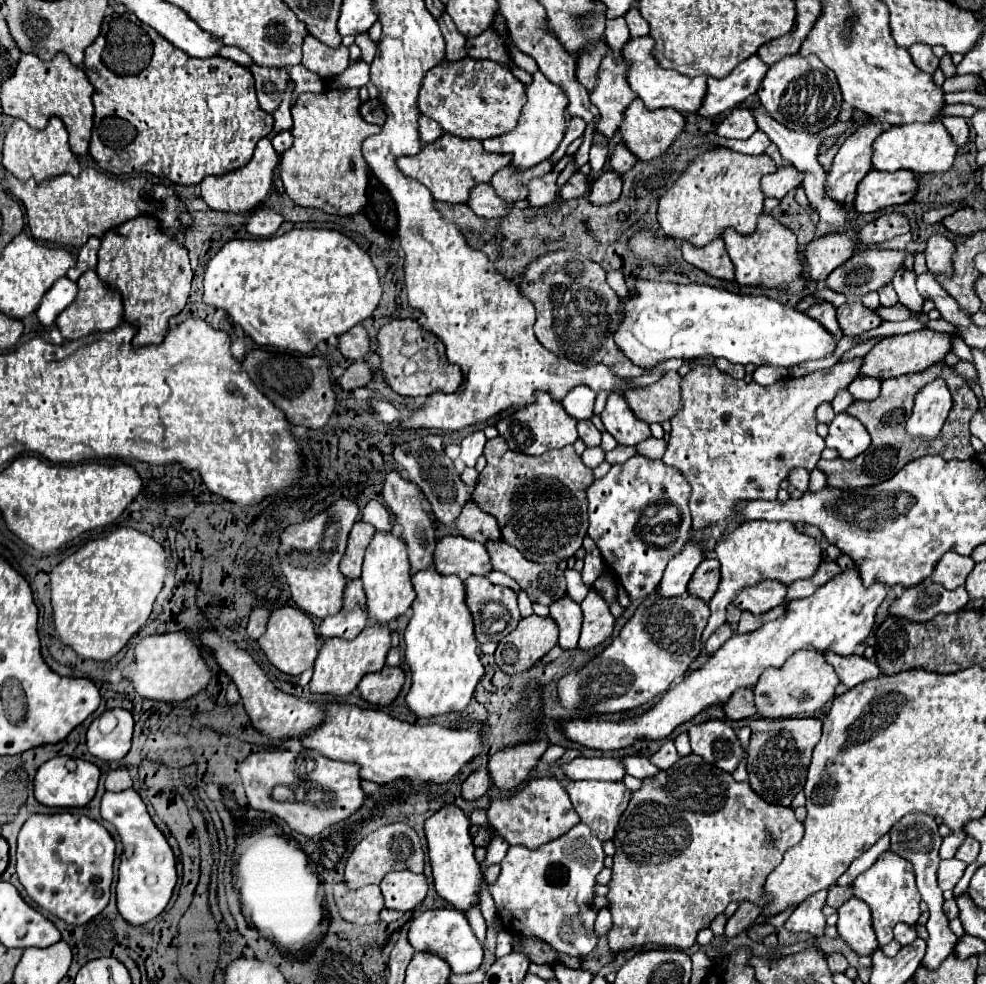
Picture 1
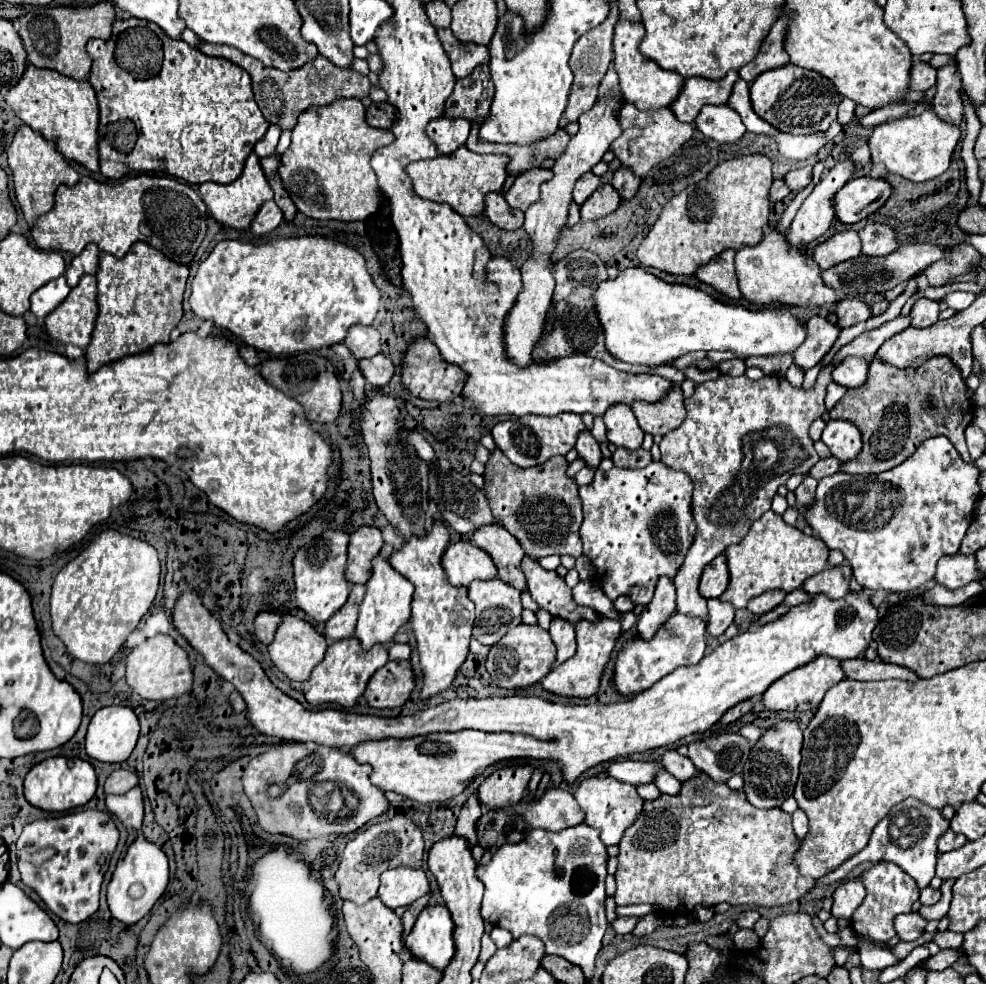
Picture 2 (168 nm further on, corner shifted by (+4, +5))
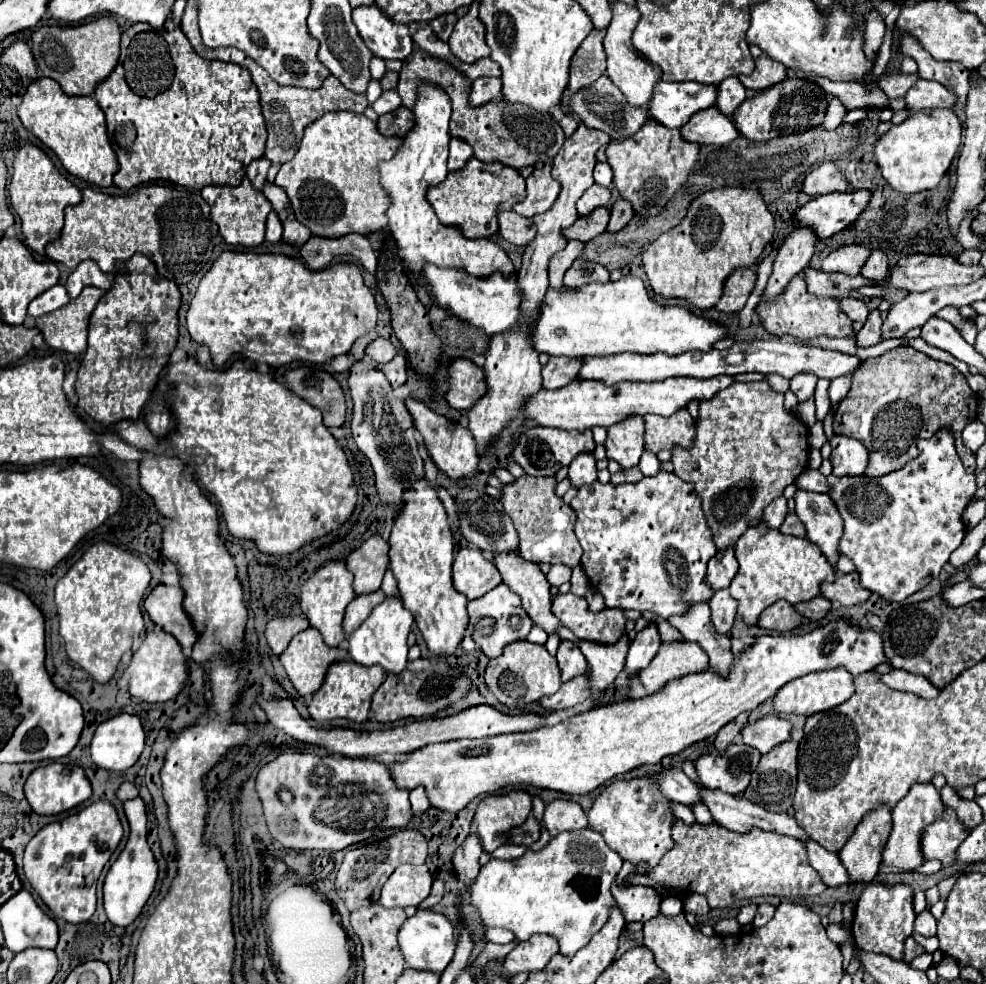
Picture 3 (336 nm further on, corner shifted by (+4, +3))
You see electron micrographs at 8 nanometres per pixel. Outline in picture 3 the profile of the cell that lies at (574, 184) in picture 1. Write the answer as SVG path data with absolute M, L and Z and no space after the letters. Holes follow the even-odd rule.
M592 184L582 196L580 200L576 202L576 208L578 208L578 214L584 216L588 212L592 212L594 208L598 206L608 206L610 202L610 190L606 186L600 186L600 184Z

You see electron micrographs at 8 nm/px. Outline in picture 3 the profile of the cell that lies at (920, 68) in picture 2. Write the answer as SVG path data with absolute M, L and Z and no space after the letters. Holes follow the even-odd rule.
M920 78L906 94L906 104L910 110L932 110L932 108L952 108L956 96L948 92L942 84Z

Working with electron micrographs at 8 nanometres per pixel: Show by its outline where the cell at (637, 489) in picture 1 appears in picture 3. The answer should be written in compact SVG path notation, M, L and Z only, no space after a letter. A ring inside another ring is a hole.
M664 470L634 484L602 484L596 480L590 486L582 486L570 506L578 516L576 536L584 550L582 568L590 584L604 596L606 608L648 610L666 620L672 614L682 614L694 602L712 598L712 590L704 584L704 576L708 560L716 554L716 546L706 526L700 498L690 482Z

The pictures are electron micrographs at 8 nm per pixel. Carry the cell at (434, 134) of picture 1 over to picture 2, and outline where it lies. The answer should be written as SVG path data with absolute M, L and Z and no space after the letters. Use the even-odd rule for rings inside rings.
M438 118L428 124L428 136L436 142L438 152L452 154L456 148L466 144L470 122L464 118Z

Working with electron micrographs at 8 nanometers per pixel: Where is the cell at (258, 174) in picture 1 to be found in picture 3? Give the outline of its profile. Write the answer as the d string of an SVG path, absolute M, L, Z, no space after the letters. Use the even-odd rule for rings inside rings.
M248 178L242 180L240 186L228 188L228 186L206 186L202 188L202 198L210 204L210 216L212 222L218 224L220 236L224 238L226 244L230 246L258 246L264 242L264 224L266 216L272 210L268 198L252 186Z

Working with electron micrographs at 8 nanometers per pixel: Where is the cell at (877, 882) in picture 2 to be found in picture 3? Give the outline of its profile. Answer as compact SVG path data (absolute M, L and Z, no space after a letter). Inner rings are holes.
M870 882L864 888L854 910L852 934L854 934L856 946L866 952L880 952L900 960L904 950L904 938L912 934L912 922L916 918L912 902L914 902L914 892L908 884Z

